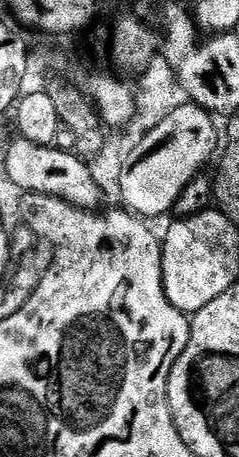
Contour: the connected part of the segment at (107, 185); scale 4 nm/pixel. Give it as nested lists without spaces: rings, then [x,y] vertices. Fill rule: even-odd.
[[[154,53],[140,77],[141,86],[138,85],[136,98],[136,114],[132,121],[129,122],[123,131],[110,135],[99,150],[98,157],[91,160],[88,165],[91,170],[91,176],[95,179],[95,184],[99,186],[102,195],[117,204],[123,202],[122,190],[122,172],[123,166],[126,165],[127,159],[133,156],[135,148],[144,144],[145,136],[155,127],[163,122],[172,111],[181,106],[190,103],[189,95],[181,83],[178,82],[172,66],[167,62],[164,53]]]

